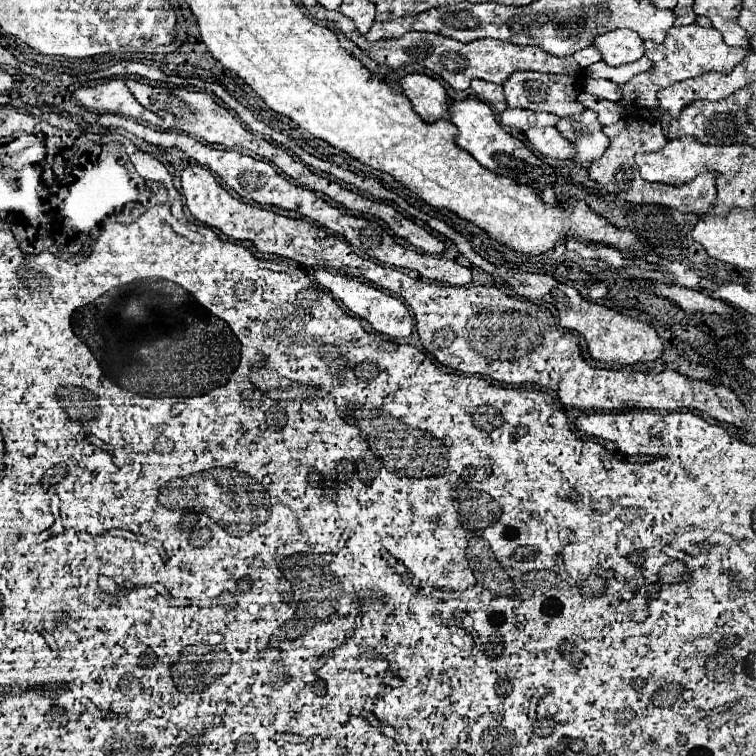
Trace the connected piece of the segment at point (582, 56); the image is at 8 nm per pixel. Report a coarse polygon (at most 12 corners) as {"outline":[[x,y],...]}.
{"outline":[[596,46],[578,50],[574,58],[582,68],[602,60]]}

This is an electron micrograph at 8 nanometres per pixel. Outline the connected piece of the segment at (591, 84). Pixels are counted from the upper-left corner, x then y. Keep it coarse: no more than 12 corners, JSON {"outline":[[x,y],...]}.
{"outline":[[586,80],[584,92],[616,102],[618,84]]}

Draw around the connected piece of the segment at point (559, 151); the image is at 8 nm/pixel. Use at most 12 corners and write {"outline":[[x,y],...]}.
{"outline":[[554,126],[524,132],[540,154],[572,160],[574,146]]}

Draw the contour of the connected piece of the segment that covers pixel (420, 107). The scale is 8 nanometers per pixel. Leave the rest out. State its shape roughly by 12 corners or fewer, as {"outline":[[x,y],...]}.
{"outline":[[426,74],[402,78],[402,90],[426,122],[450,118],[444,86]]}

